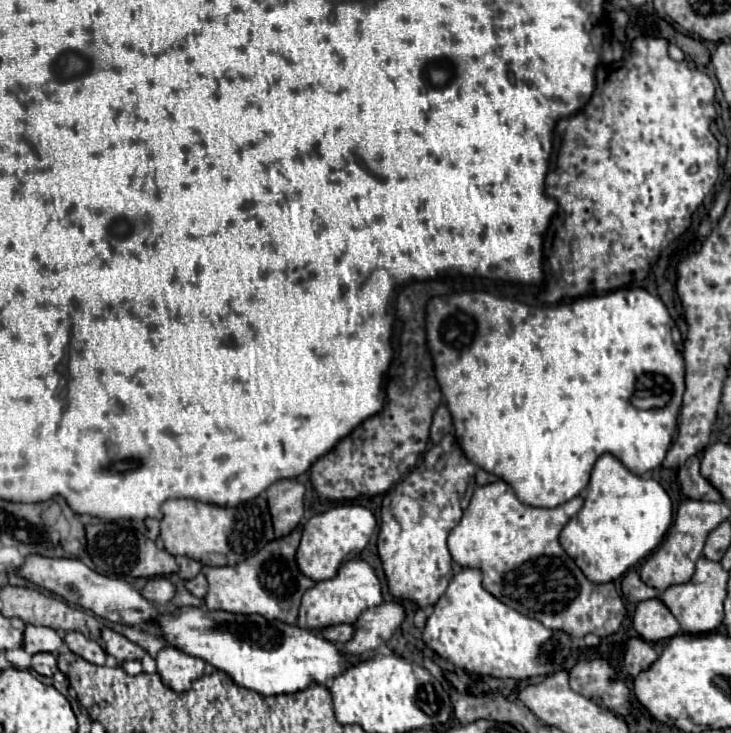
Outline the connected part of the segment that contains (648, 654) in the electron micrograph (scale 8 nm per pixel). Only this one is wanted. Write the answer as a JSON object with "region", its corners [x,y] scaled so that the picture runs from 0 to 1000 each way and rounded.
{"region":[[[863,869],[855,874],[855,894],[852,894],[852,905],[855,913],[860,915],[863,924],[871,924],[880,913],[885,913],[893,902],[899,899],[899,891],[893,888],[893,883],[877,872],[877,869]]]}

